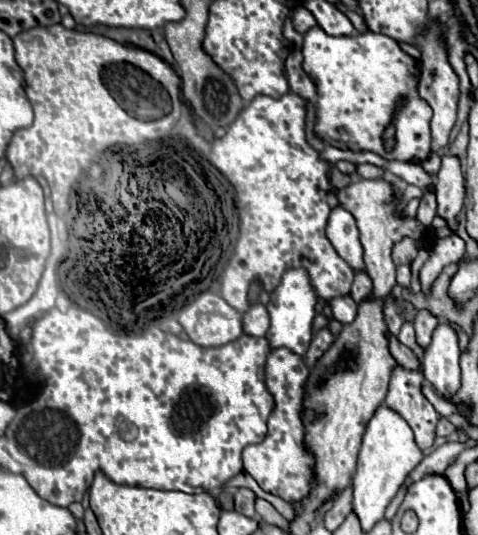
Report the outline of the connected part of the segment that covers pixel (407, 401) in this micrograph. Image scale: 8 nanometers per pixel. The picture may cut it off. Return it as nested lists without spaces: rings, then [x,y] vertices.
[[[397,365],[389,379],[385,405],[409,423],[409,427],[415,433],[415,443],[419,445],[419,449],[427,449],[433,445],[439,413],[425,399],[421,387],[423,387],[421,371],[409,371]]]

